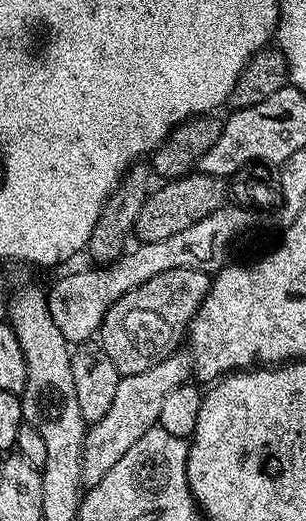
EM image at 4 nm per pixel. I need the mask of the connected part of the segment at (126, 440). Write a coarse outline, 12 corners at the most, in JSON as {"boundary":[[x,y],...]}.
{"boundary":[[185,353],[119,377],[82,441],[95,486],[158,425],[164,396],[192,378]]}

